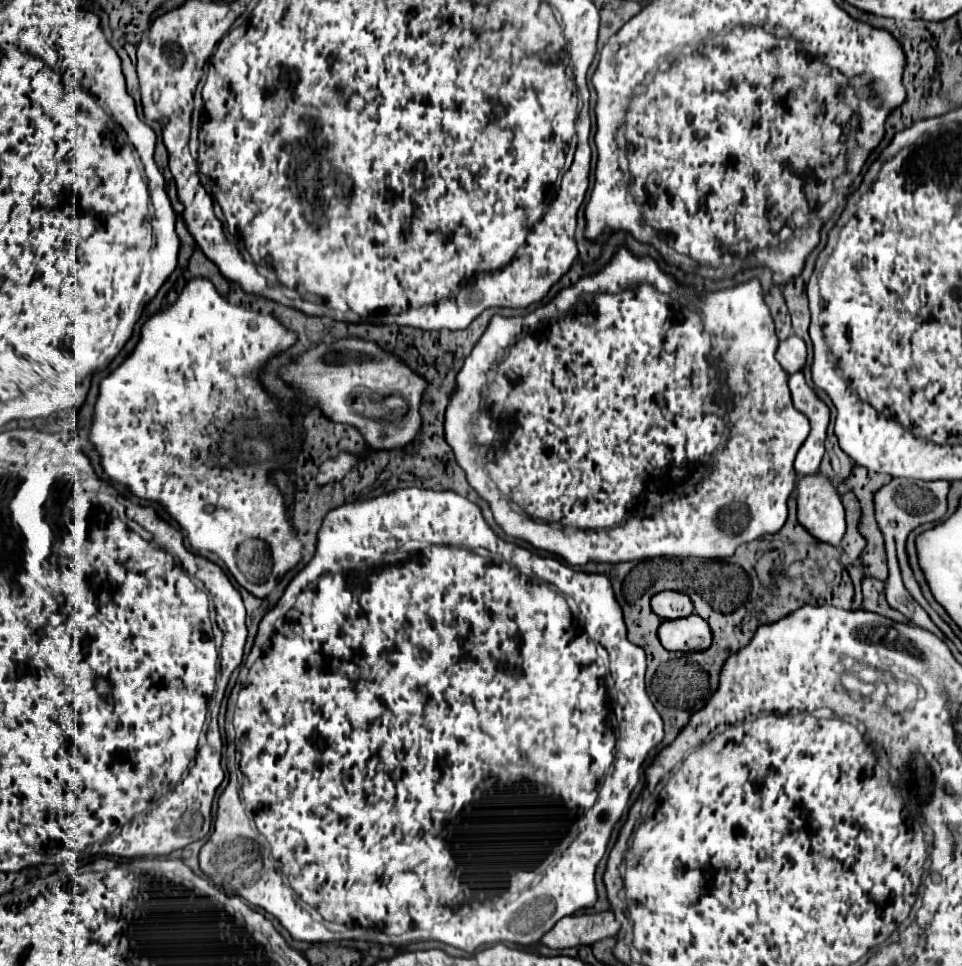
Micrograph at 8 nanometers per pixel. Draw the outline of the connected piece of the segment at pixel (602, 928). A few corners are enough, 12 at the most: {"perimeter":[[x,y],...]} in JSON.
{"perimeter":[[574,914],[542,936],[548,948],[594,944],[620,930],[614,914]]}

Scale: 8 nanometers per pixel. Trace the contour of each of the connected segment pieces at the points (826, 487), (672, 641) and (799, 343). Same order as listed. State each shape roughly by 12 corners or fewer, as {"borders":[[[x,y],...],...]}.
{"borders":[[[802,476],[798,522],[838,546],[844,508],[830,478]],[[696,614],[662,620],[660,644],[670,652],[706,650],[710,626]],[[798,336],[780,342],[776,360],[786,374],[806,364],[806,344]]]}

